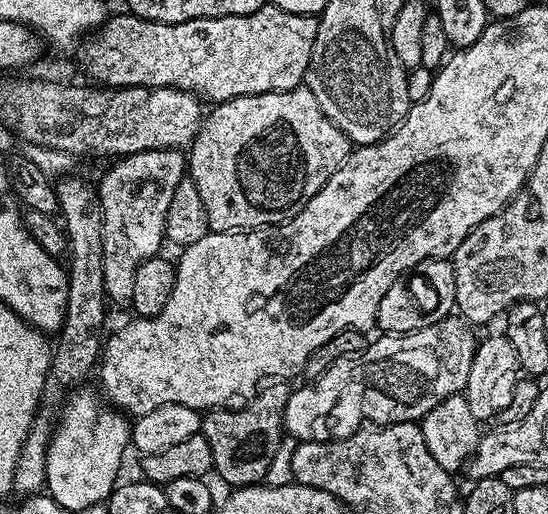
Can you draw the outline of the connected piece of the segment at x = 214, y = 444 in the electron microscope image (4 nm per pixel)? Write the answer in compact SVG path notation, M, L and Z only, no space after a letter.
M272 380L261 385L256 395L252 397L242 408L237 410L213 410L209 409L202 418L202 432L210 444L210 456L212 457L212 469L215 477L220 477L228 485L228 488L241 486L255 486L263 483L280 450L280 441L285 441L284 413L288 398L293 392L293 387L284 380Z

